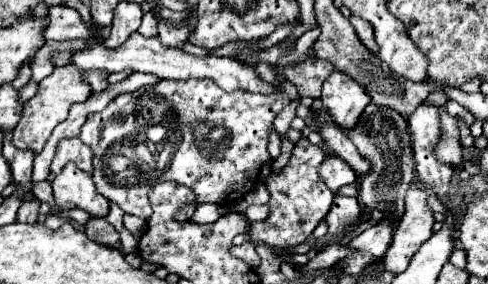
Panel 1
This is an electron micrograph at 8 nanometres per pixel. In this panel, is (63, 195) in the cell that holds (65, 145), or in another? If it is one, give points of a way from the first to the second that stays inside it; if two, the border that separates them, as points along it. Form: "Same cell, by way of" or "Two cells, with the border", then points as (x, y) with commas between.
Two cells, with the border (55, 176), (58, 176), (62, 172), (62, 169), (64, 169), (64, 167), (69, 162), (77, 164), (77, 166), (81, 168), (82, 171), (92, 174)

